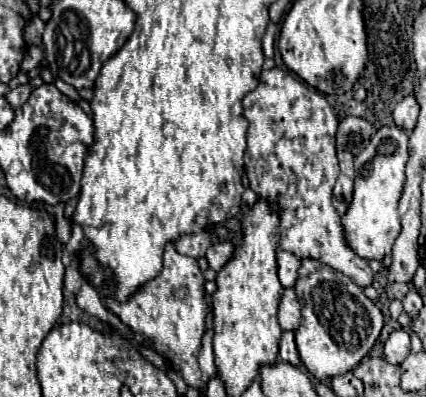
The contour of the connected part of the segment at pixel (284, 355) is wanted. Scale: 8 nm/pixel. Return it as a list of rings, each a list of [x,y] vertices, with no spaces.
[[[284,331],[282,333],[282,339],[280,339],[280,359],[286,361],[286,363],[292,363],[296,367],[300,367],[300,357],[298,357],[298,351],[296,351],[296,345],[294,345],[294,333],[292,331]]]

